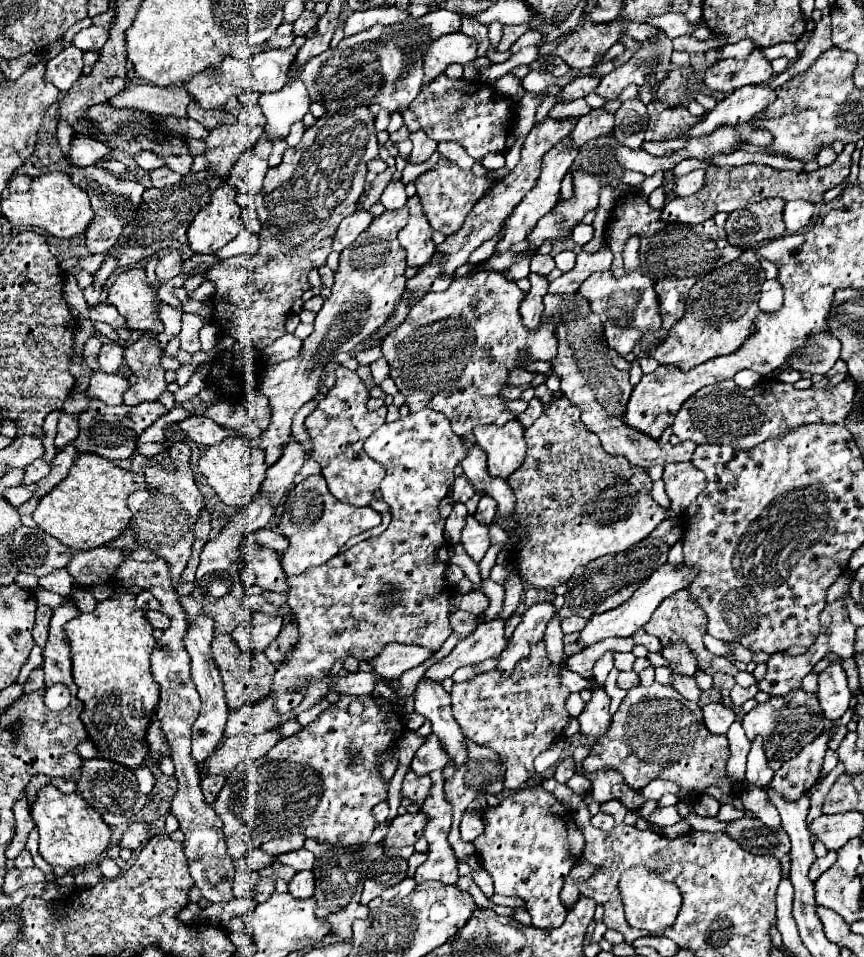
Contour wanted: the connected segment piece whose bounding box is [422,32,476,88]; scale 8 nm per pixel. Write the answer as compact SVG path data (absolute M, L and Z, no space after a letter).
M446 34L434 40L430 44L426 56L424 56L424 80L422 88L426 88L430 82L434 82L440 74L446 72L450 64L468 64L476 58L476 40L462 34Z

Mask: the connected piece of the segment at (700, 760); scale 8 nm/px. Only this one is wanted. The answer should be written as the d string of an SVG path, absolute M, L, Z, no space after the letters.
M654 682L648 688L634 686L628 690L612 716L606 736L596 740L582 766L586 772L616 768L634 790L642 790L654 778L672 780L682 788L682 796L688 796L700 794L706 786L718 786L722 792L732 792L732 782L724 772L726 760L728 740L726 736L714 736L702 724L700 706L680 696L674 688Z

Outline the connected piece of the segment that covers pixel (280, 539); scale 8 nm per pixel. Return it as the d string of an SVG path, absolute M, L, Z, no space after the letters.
M260 528L260 530L252 532L252 534L248 534L244 540L248 544L256 544L256 546L264 546L264 548L276 550L278 554L284 554L284 550L288 548L288 540L280 532L276 532L272 528Z

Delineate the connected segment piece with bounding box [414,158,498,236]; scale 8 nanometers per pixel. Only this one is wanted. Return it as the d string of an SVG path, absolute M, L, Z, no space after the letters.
M440 158L440 162L432 170L420 174L414 184L416 184L416 194L420 196L420 202L422 202L422 208L424 208L424 214L428 218L430 226L434 230L440 230L446 236L450 236L450 234L456 234L462 228L468 212L474 208L474 204L482 196L486 196L486 192L496 182L498 182L498 178L474 176L470 170L462 170L454 162Z

